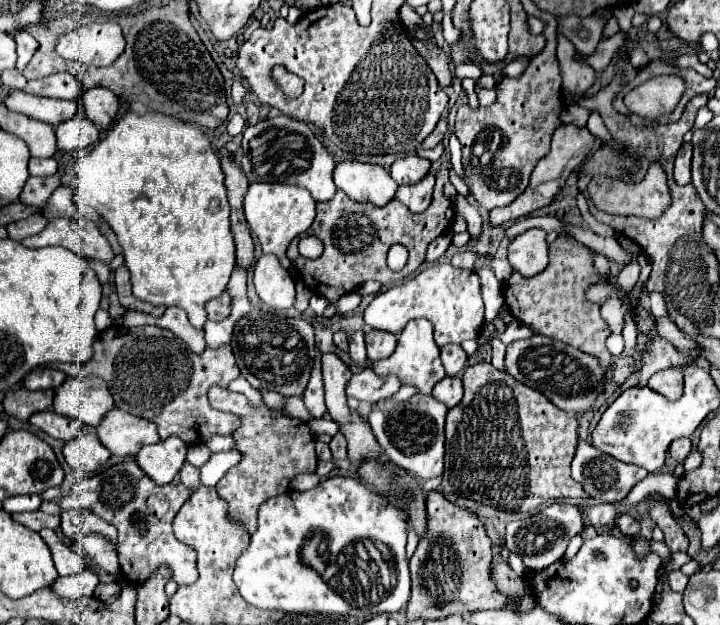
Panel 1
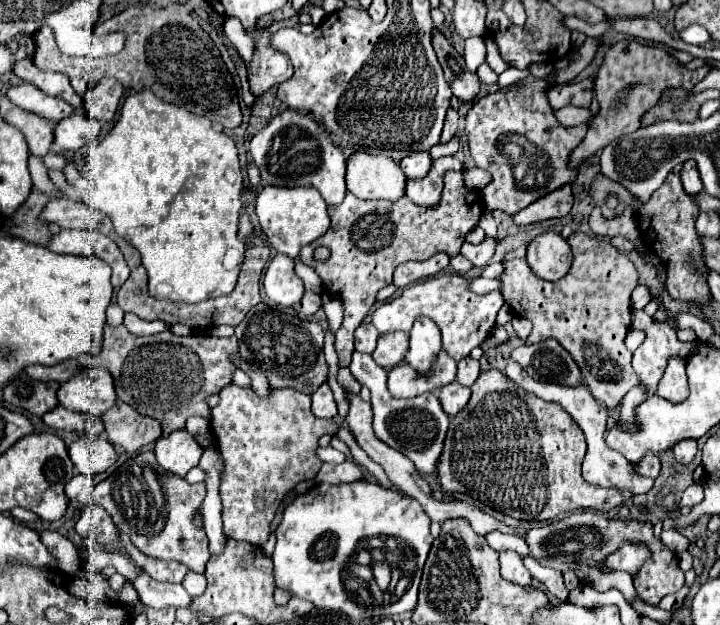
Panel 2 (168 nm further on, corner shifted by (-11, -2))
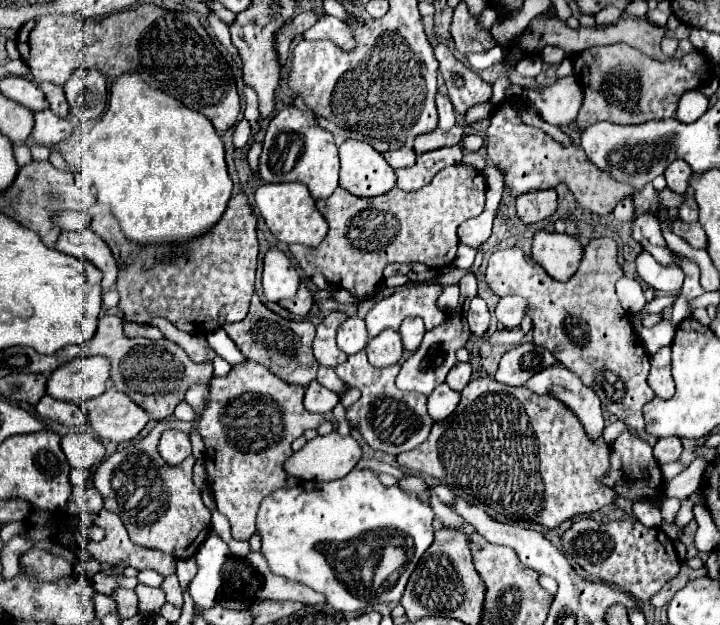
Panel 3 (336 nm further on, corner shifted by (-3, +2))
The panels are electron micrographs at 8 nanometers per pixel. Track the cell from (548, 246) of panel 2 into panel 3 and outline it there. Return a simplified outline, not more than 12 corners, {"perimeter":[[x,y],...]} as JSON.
{"perimeter":[[536,232],[532,260],[568,280],[582,244],[568,234]]}

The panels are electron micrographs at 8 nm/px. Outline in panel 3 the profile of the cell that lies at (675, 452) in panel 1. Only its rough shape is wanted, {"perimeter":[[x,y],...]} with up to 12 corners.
{"perimeter":[[678,436],[660,438],[654,446],[658,464],[678,460],[682,442]]}

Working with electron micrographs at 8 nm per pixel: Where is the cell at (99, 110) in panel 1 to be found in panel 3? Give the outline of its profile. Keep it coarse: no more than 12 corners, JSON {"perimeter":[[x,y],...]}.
{"perimeter":[[76,70],[64,84],[70,114],[82,122],[106,108],[106,78]]}

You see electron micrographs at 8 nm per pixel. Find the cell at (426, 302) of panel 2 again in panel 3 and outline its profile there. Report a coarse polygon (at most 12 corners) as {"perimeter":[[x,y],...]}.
{"perimeter":[[440,282],[402,286],[366,314],[370,338],[420,316],[426,330],[448,316]]}

